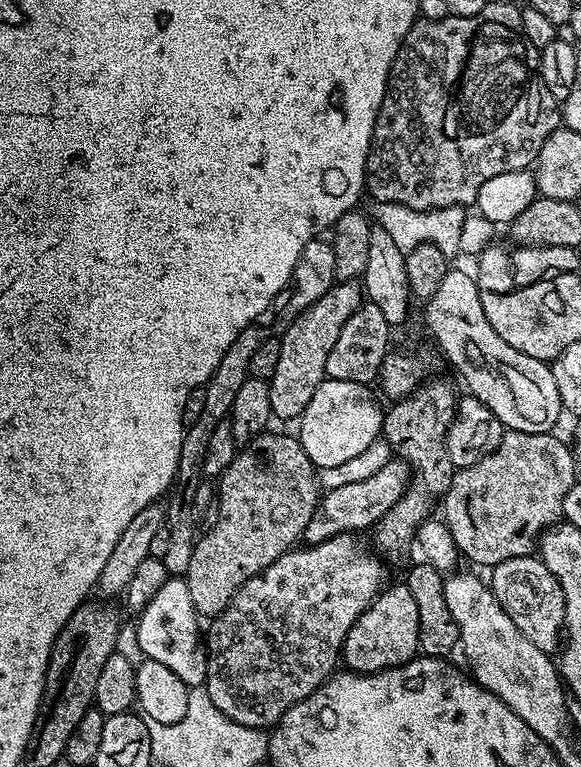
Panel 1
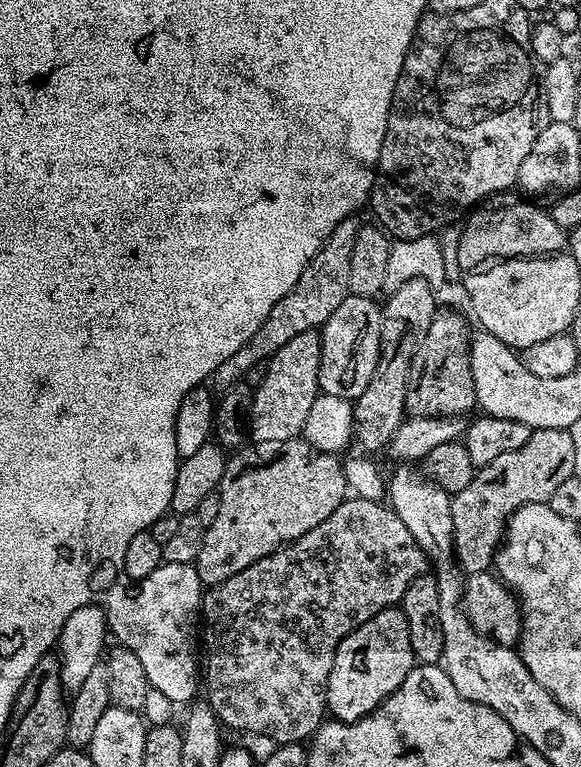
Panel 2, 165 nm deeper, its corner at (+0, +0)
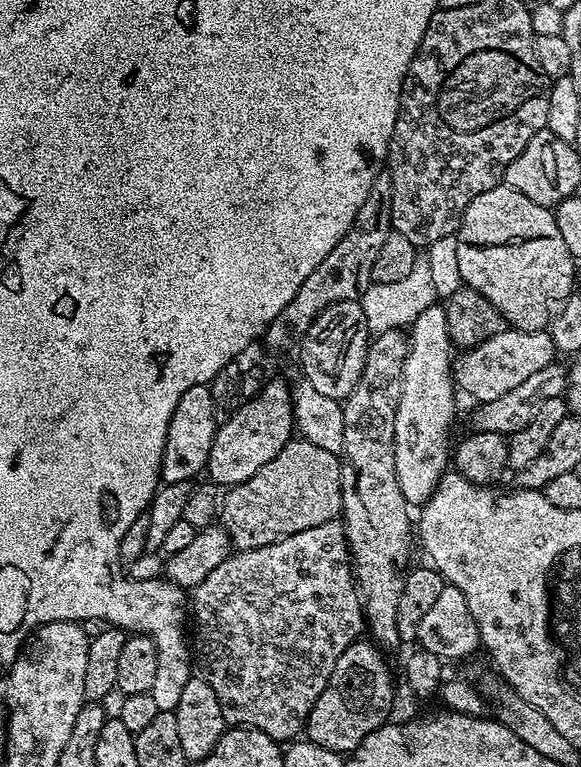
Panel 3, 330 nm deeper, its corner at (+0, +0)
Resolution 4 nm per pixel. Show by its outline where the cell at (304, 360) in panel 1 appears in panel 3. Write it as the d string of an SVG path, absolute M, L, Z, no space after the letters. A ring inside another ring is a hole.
M269 379L260 393L243 401L225 420L216 429L206 472L217 485L231 486L254 478L293 439L292 388Z

